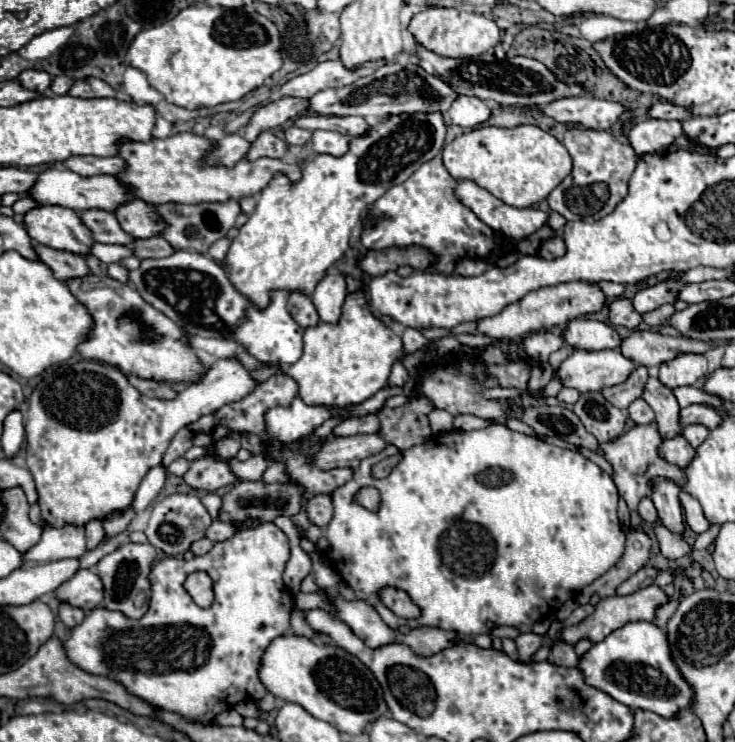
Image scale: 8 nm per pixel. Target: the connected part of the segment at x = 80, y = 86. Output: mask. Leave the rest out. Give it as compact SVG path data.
M86 77L86 79L74 81L74 85L70 87L68 93L72 97L86 97L86 99L92 99L92 97L114 97L114 89L108 83L104 83L102 79L98 79L98 77Z

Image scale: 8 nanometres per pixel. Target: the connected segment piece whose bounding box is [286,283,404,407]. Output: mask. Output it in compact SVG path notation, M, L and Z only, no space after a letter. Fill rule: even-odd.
M362 283L358 291L346 295L338 323L320 321L304 329L304 353L294 365L286 367L286 375L298 381L300 399L308 405L358 405L386 387L390 369L402 355L400 335L372 313L366 283Z

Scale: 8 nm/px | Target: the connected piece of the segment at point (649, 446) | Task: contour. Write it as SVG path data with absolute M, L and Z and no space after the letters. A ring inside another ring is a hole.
M654 423L634 425L630 431L622 433L618 439L600 443L600 451L604 459L614 469L614 483L616 483L618 495L626 501L630 511L636 511L640 499L650 493L650 489L646 489L646 481L650 481L650 477L664 475L664 477L670 477L674 483L682 481L682 469L676 465L670 465L668 461L662 461L662 457L658 457L658 445L660 445L660 433Z

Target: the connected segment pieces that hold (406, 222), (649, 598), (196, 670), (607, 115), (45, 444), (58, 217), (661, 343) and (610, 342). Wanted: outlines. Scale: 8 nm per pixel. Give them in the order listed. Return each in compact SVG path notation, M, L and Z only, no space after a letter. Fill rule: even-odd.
M434 157L432 161L426 161L420 169L416 169L404 183L390 187L370 209L368 217L374 219L374 225L368 225L366 219L362 221L362 233L360 241L366 249L388 249L388 247L410 247L418 245L428 249L434 255L434 263L426 269L428 273L444 273L452 275L454 267L462 259L480 259L488 261L490 257L502 257L514 251L514 243L506 239L504 233L490 229L486 223L482 223L458 197L456 197L456 185L458 181L446 171L440 157Z
M650 585L650 587L640 589L640 591L636 591L636 593L632 593L632 595L626 595L626 597L618 597L618 595L606 597L604 601L600 601L600 603L596 605L596 611L594 611L590 617L586 617L580 625L566 627L566 629L560 633L560 639L564 639L564 641L570 643L570 645L574 645L574 643L576 643L578 639L582 639L582 637L588 637L592 643L598 643L598 641L602 641L608 633L612 633L614 629L618 629L618 627L622 627L622 625L626 625L626 623L630 623L630 621L654 621L656 609L662 607L662 605L666 605L668 601L670 601L670 597L668 597L658 585Z
M262 523L258 527L238 529L234 537L214 543L204 557L192 557L190 561L178 557L164 557L150 569L152 595L148 611L140 619L130 619L120 611L94 607L86 613L84 621L70 629L68 639L62 643L66 657L86 673L104 675L124 685L124 689L146 701L156 711L178 713L184 721L200 721L210 725L212 719L228 711L240 701L260 701L266 689L258 681L260 657L274 637L288 633L290 613L294 599L284 587L282 573L290 557L288 537L274 523ZM194 571L206 571L214 583L214 605L210 609L198 607L184 589L184 581Z
M594 97L558 99L536 109L546 113L548 117L554 117L560 123L582 123L588 129L610 129L612 125L620 123L620 115L626 111L624 105Z
M238 357L216 359L198 383L190 383L170 401L152 399L138 393L138 389L128 383L126 375L120 369L100 361L72 359L48 369L30 395L24 421L26 467L36 481L40 497L38 505L42 509L44 521L48 525L86 525L86 521L100 519L104 515L130 507L142 477L152 467L160 465L172 437L182 427L186 427L190 421L196 421L200 415L212 413L226 403L246 397L254 391L256 385L258 383L250 375L250 369L246 369L238 361Z
M38 205L24 213L24 227L30 239L50 245L52 249L66 249L70 253L90 253L92 237L82 229L78 213L60 205Z
M632 331L622 337L618 351L636 365L652 367L670 361L670 357L676 357L678 353L704 353L708 347L712 347L712 343L690 341L688 337L672 337L658 331Z
M572 319L566 323L562 339L566 345L574 349L598 351L598 349L616 349L620 335L608 323L590 319Z

